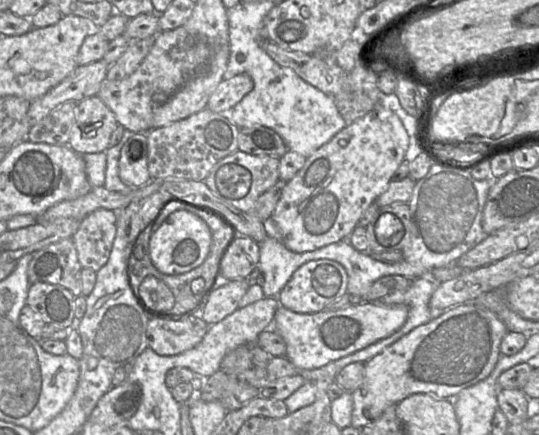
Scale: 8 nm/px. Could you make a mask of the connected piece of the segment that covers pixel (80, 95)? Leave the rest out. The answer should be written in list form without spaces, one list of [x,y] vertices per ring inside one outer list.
[[[103,58],[87,65],[77,66],[58,85],[31,101],[27,113],[30,127],[39,123],[65,102],[79,102],[88,97],[97,96],[106,79],[109,66]]]

